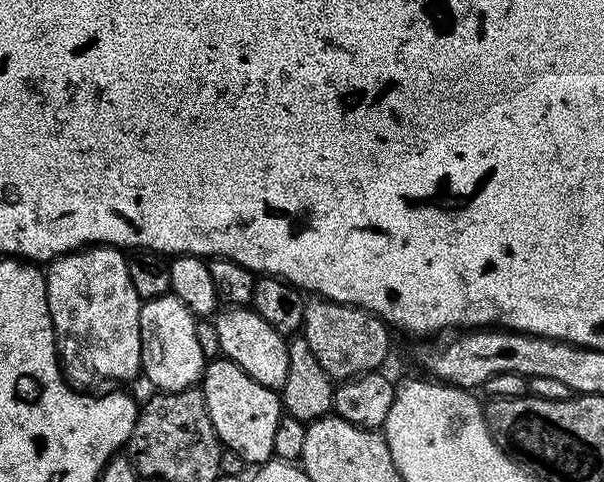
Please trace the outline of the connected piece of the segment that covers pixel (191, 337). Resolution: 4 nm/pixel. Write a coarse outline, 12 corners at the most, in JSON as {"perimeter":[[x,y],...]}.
{"perimeter":[[172,292],[142,301],[143,378],[161,392],[202,381],[198,319]]}

